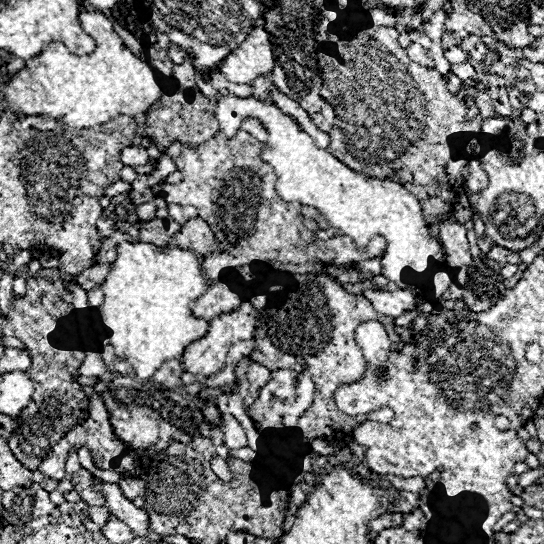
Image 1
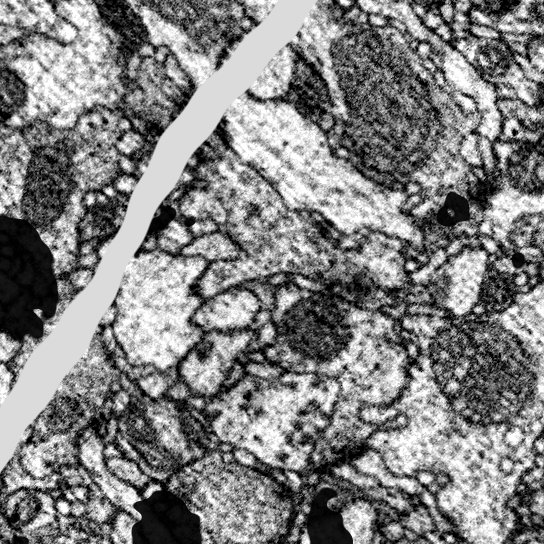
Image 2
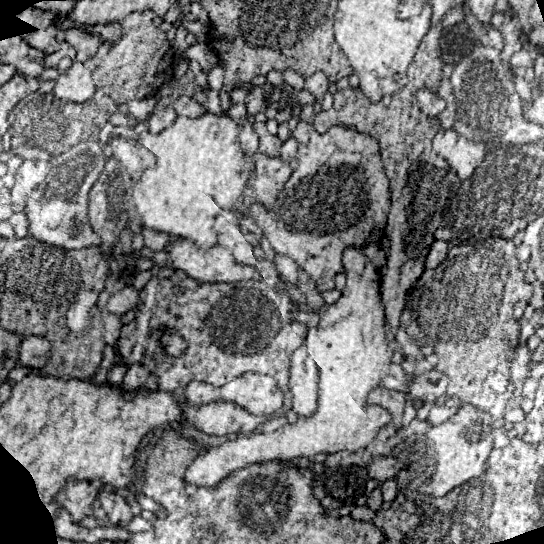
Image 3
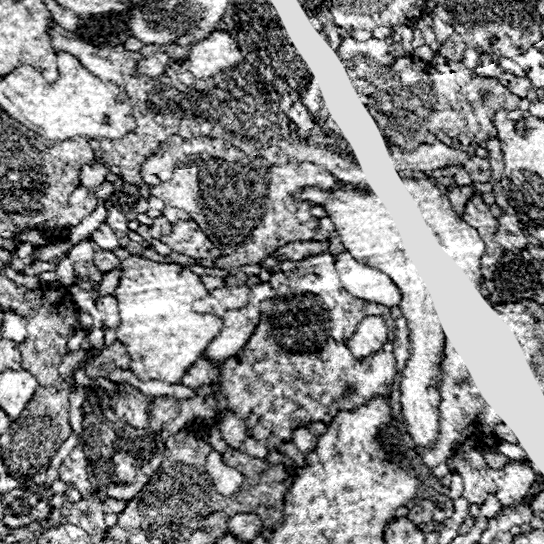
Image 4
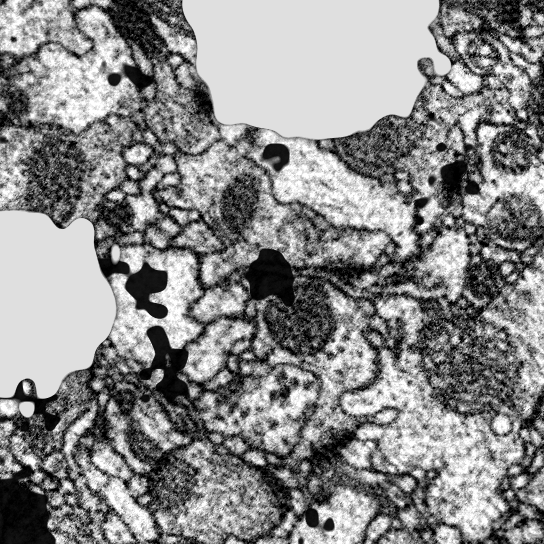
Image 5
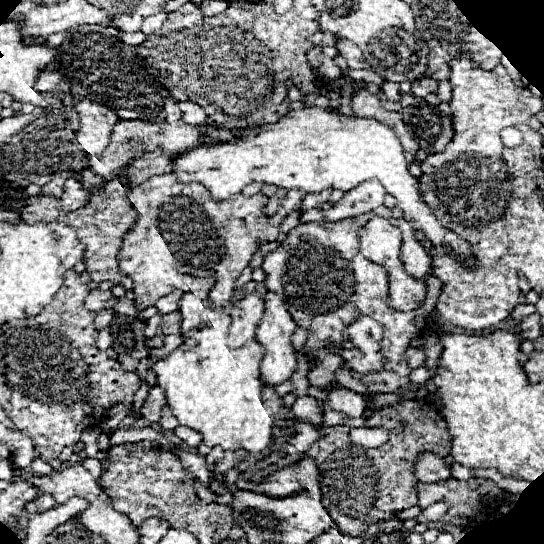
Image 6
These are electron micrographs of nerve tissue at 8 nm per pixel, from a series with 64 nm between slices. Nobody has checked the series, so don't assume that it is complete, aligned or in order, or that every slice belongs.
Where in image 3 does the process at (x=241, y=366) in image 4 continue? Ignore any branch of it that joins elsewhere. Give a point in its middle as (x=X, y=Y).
(x=229, y=330)

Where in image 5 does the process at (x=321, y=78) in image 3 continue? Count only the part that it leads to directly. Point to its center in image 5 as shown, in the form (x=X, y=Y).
(x=137, y=154)

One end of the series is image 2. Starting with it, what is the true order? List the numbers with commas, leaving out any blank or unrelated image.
2, 5, 1, 6, 3, 4

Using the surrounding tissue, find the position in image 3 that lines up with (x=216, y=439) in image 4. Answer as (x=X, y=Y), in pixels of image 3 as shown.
(x=111, y=291)

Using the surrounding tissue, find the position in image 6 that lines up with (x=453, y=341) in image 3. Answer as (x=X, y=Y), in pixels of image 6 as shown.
(x=263, y=58)

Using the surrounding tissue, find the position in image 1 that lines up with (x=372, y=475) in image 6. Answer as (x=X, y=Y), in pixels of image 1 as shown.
(x=199, y=498)

